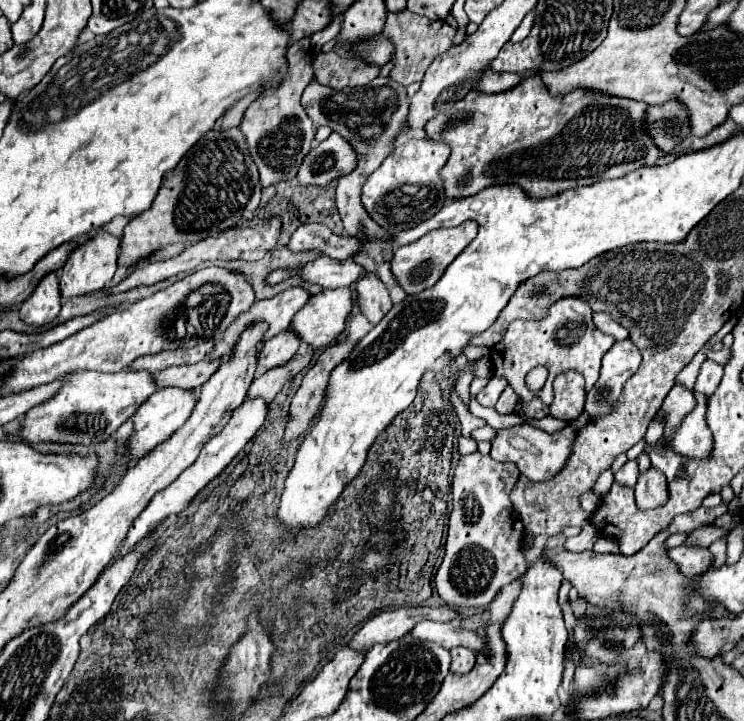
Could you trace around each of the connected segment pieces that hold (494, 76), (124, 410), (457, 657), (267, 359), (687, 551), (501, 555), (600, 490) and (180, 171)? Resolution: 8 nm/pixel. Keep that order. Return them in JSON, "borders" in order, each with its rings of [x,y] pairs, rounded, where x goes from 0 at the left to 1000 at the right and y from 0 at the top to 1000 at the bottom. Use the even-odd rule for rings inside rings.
{"borders":[[[[656,96],[656,101],[651,104],[651,112],[645,112],[645,118],[640,118],[640,123],[651,126],[651,129],[675,129],[675,126],[691,123],[702,110],[704,110],[704,104],[699,104],[699,101],[664,101],[661,96]]],[[[167,512],[161,517],[124,517],[102,515],[83,526],[78,545],[43,564],[27,587],[24,606],[32,614],[91,614],[91,617],[124,617],[145,609],[167,584],[183,573],[183,567],[210,542],[202,517],[183,517]]],[[[613,897],[605,903],[608,906],[608,925],[605,931],[608,933],[632,933],[637,928],[637,920],[640,920],[640,908],[632,903],[632,900],[624,900],[624,897]]],[[[376,462],[374,467],[368,467],[366,473],[358,473],[347,490],[347,506],[352,512],[368,512],[368,509],[379,509],[384,506],[398,484],[403,479],[403,470],[401,467],[392,467],[392,462]]],[[[915,756],[898,764],[901,775],[906,775],[919,796],[933,799],[948,793],[957,782],[957,770],[952,760],[944,761],[934,756]]],[[[634,628],[634,631],[618,631],[616,648],[610,650],[610,703],[605,712],[605,728],[602,728],[602,750],[599,750],[599,770],[597,778],[586,795],[586,820],[602,839],[616,842],[651,842],[656,839],[667,822],[691,806],[699,795],[707,789],[707,775],[702,770],[702,745],[704,731],[694,728],[691,706],[685,698],[685,681],[694,673],[699,662],[699,653],[688,642],[672,642],[664,639],[659,631]]],[[[821,650],[810,655],[802,664],[800,673],[797,674],[797,681],[804,688],[812,688],[823,674],[825,669],[825,659]]],[[[320,176],[280,182],[269,198],[245,218],[237,234],[220,245],[204,287],[167,315],[159,368],[177,370],[218,348],[223,340],[272,334],[285,318],[296,318],[309,301],[323,301],[328,293],[344,293],[349,265],[347,234],[336,218],[325,182]]]]}

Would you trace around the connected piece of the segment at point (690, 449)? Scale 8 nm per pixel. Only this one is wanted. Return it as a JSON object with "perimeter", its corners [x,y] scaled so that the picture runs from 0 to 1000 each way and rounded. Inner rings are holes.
{"perimeter":[[[941,545],[935,548],[935,564],[930,573],[925,573],[914,592],[892,609],[898,623],[906,623],[909,628],[927,631],[927,634],[946,634],[952,623],[957,623],[957,601],[952,601],[952,589],[946,584],[946,567],[949,567],[949,551]]]}

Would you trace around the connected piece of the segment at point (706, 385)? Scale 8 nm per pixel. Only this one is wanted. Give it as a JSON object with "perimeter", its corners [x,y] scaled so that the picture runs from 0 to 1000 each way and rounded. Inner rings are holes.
{"perimeter":[[[946,501],[933,542],[944,542],[944,545],[949,545],[949,548],[957,548],[960,540],[962,540],[962,534],[968,531],[970,515],[973,515],[970,506],[965,506],[965,503],[960,503],[960,501]]]}

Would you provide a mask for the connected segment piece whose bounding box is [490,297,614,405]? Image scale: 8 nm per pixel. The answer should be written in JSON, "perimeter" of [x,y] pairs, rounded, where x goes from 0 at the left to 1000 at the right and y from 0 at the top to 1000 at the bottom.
{"perimeter":[[[758,412],[742,420],[737,429],[737,437],[726,445],[704,445],[704,442],[688,445],[677,467],[659,484],[659,501],[664,506],[664,520],[677,523],[683,534],[688,534],[699,556],[712,556],[718,551],[718,545],[710,542],[704,531],[707,517],[723,506],[737,509],[739,515],[737,528],[723,548],[734,562],[739,562],[742,559],[739,534],[747,526],[747,520],[755,515],[772,512],[782,517],[788,526],[788,540],[796,540],[798,531],[804,528],[806,498],[823,479],[825,479],[825,467],[804,459],[801,451],[796,448],[796,429],[790,417],[782,412]]]}

